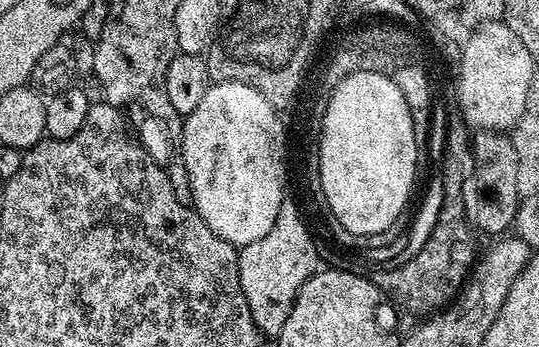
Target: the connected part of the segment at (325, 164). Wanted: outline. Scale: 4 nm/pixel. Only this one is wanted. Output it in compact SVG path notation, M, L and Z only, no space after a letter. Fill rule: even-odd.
M355 73L344 78L327 100L317 143L319 177L331 213L353 235L371 237L386 234L386 229L402 215L411 197L415 164L419 161L421 149L420 142L415 140L409 103L405 103L405 95L401 95L394 76Z

